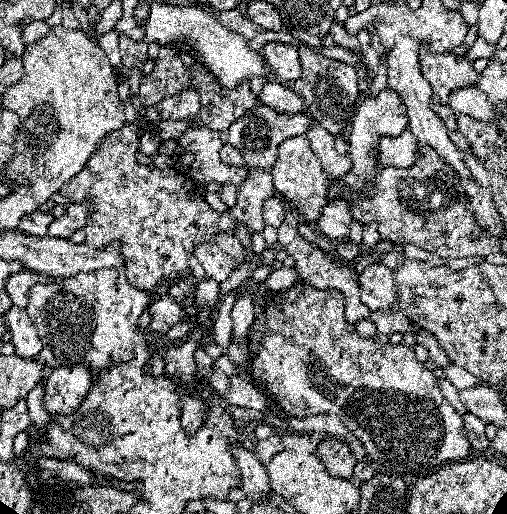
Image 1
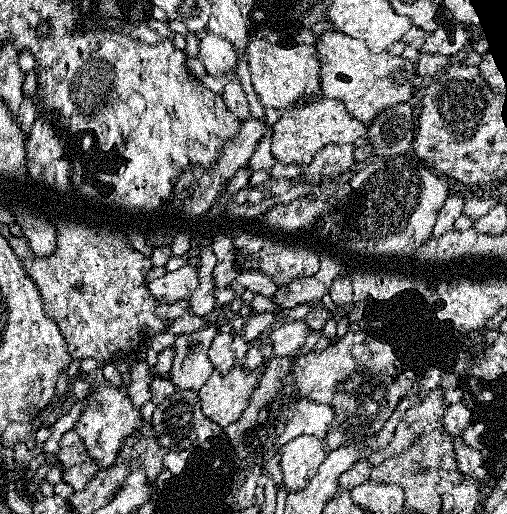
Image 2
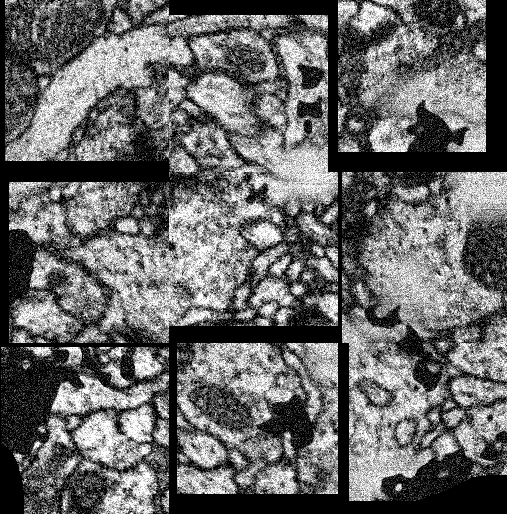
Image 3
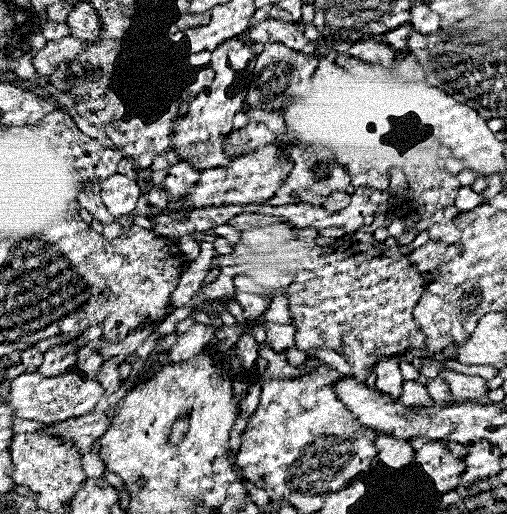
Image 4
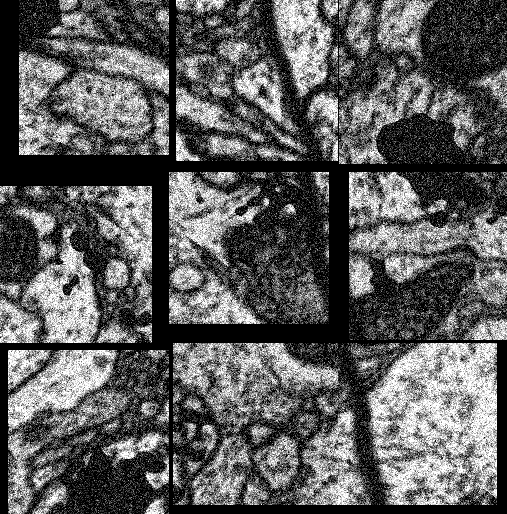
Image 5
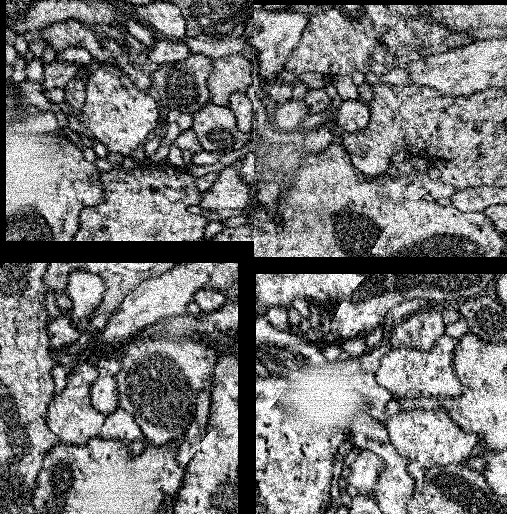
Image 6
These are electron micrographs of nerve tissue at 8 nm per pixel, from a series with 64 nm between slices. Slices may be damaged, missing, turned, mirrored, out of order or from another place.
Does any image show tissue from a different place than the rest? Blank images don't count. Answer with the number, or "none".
5

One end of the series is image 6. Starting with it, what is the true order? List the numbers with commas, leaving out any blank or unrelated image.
6, 2, 1, 4, 3

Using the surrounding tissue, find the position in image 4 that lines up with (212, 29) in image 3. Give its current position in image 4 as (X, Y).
(294, 51)

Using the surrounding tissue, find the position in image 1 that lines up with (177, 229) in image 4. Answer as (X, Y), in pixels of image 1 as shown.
(305, 271)

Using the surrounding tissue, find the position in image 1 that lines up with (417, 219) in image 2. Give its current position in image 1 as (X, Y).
(441, 421)

